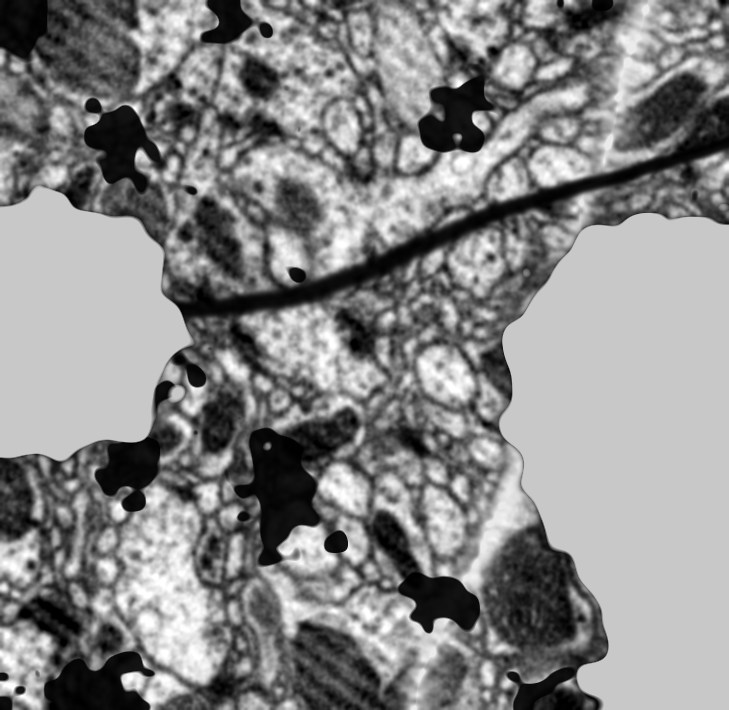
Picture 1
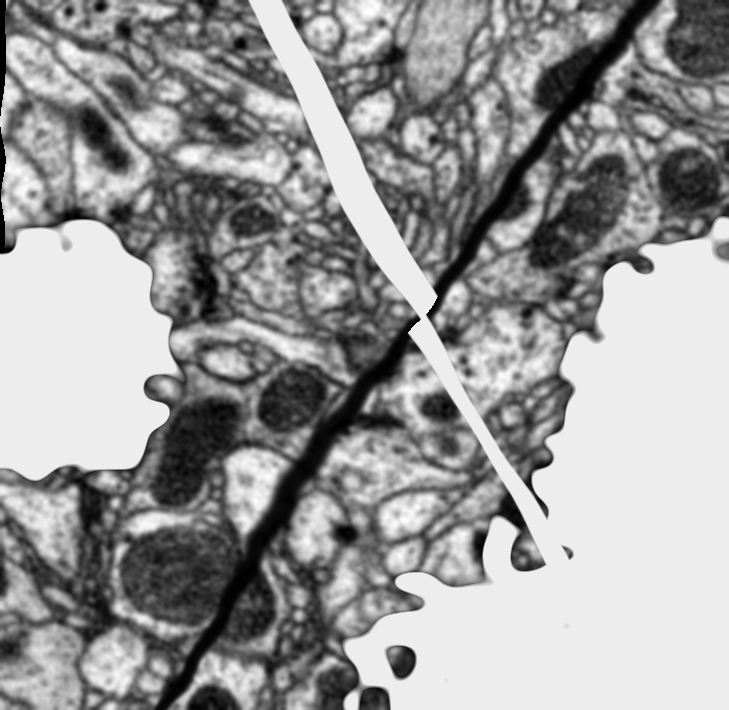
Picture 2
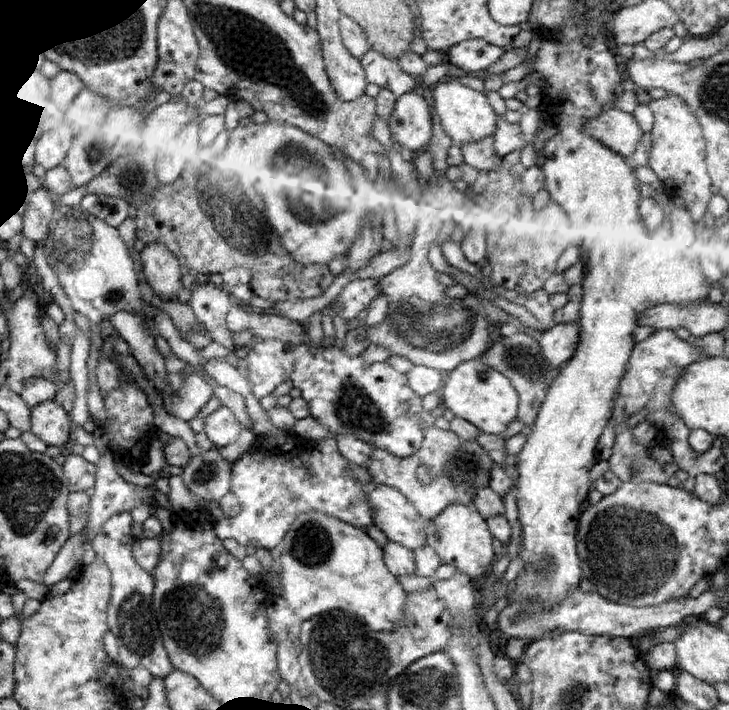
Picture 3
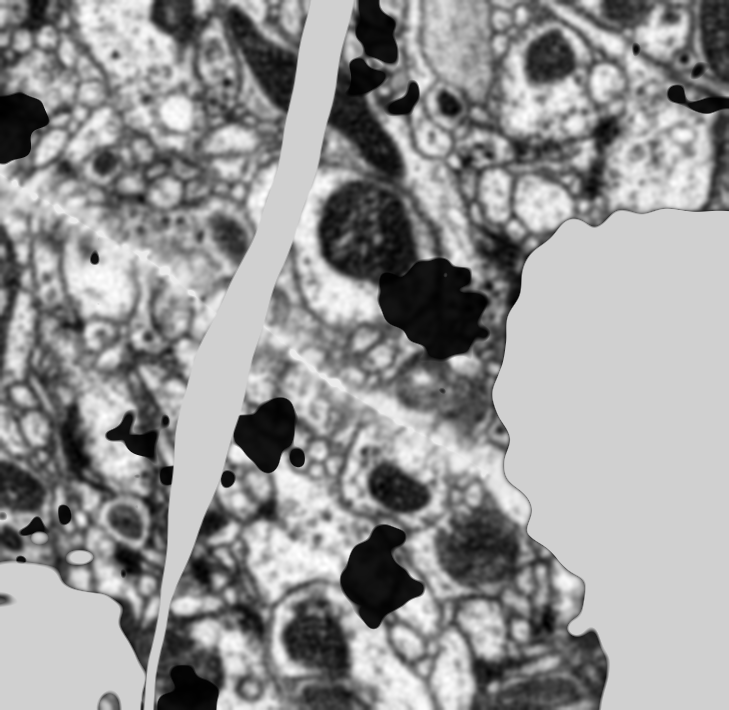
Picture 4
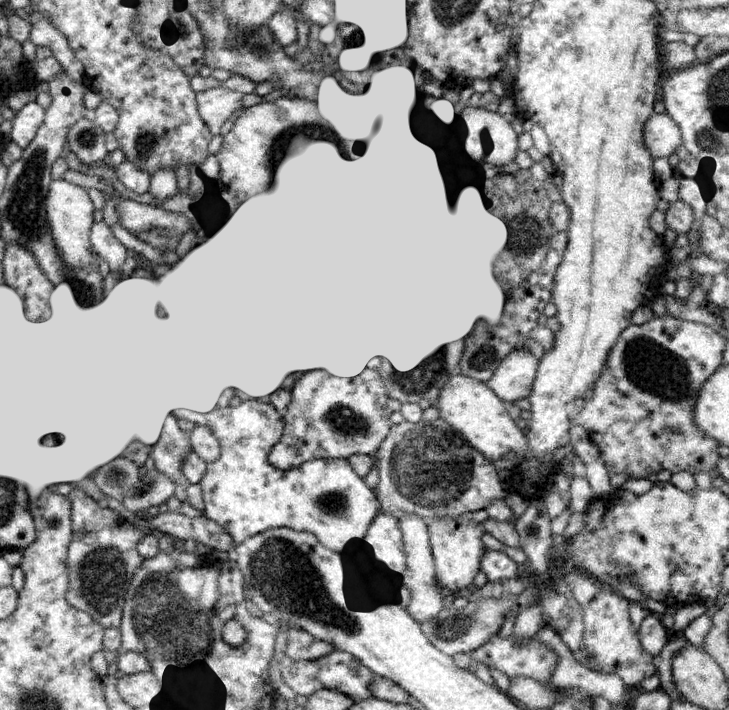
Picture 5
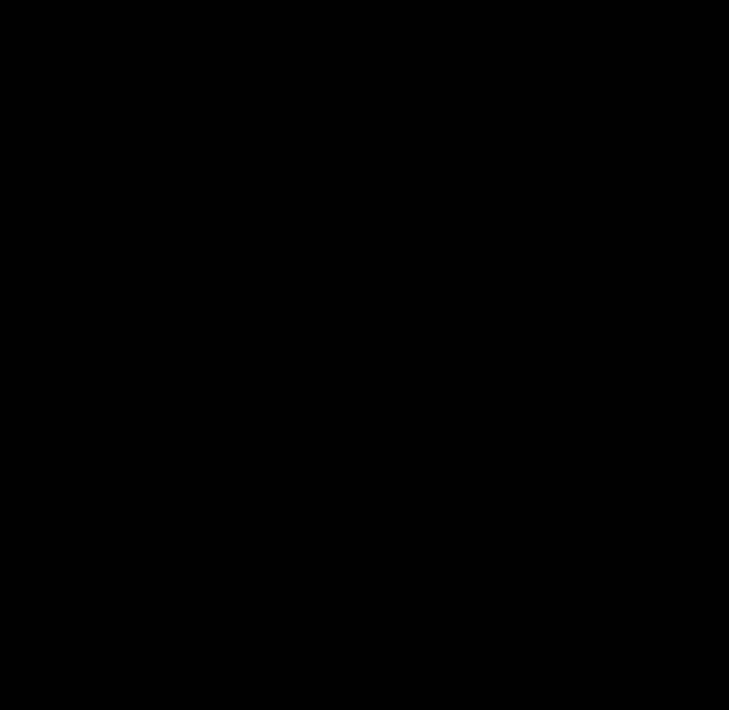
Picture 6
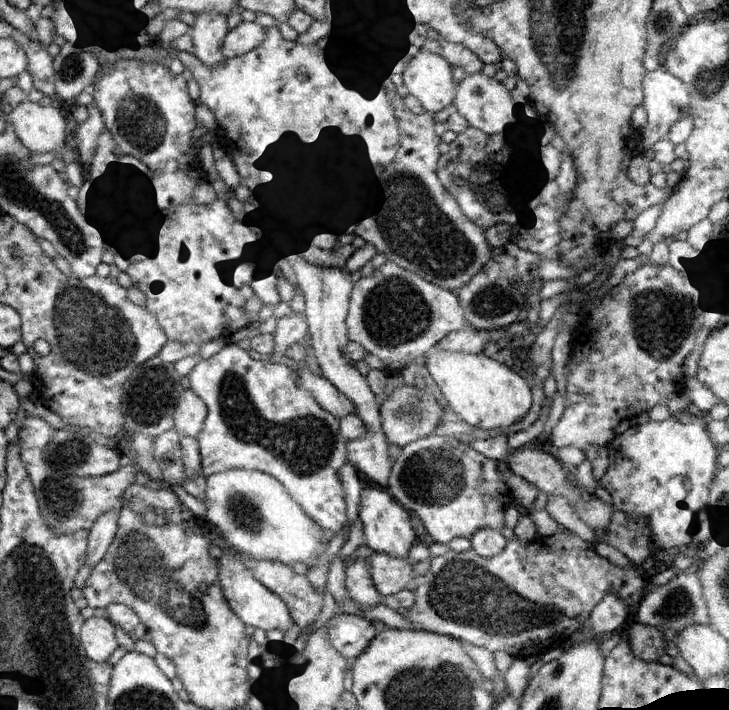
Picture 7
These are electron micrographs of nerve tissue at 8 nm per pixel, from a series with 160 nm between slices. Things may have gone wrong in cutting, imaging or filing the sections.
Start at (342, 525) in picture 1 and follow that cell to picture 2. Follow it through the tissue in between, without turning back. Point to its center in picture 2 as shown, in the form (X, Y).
(401, 560)

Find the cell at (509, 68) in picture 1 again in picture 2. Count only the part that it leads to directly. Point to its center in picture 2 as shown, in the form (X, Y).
(322, 33)

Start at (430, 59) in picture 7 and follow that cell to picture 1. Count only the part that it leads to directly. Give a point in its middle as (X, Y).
(414, 153)

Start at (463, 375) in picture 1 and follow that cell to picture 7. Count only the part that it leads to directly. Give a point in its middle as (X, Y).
(486, 395)

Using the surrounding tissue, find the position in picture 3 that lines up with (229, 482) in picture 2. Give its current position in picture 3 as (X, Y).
(590, 447)

